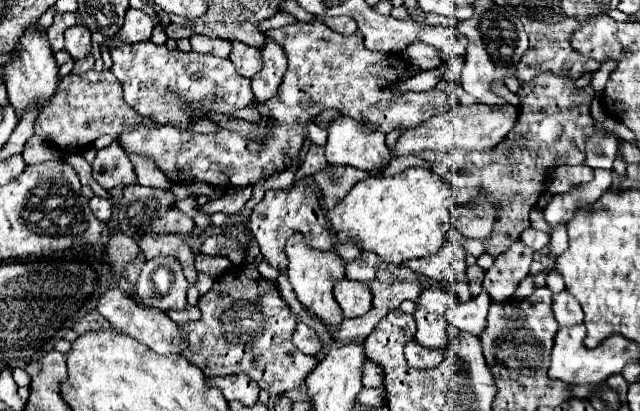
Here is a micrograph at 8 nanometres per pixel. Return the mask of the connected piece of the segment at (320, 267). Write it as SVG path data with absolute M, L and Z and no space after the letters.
M291 237L285 251L289 257L287 277L289 277L289 283L291 283L297 299L305 305L305 309L309 313L313 313L321 321L325 321L325 325L333 325L333 327L339 325L343 321L343 313L333 297L333 285L345 277L345 261L333 251L313 253L313 249L305 249L305 243L301 243L301 237Z

